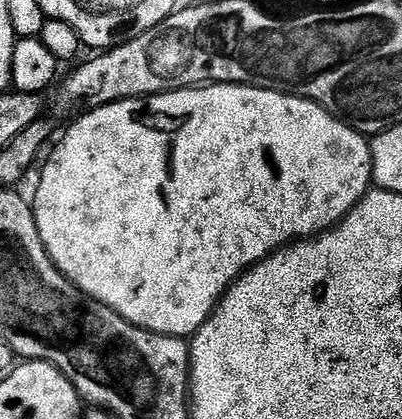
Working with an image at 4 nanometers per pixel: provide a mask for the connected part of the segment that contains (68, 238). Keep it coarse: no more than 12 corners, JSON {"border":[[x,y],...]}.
{"border":[[207,84],[81,113],[32,207],[54,265],[193,337],[341,224],[371,141]]}

